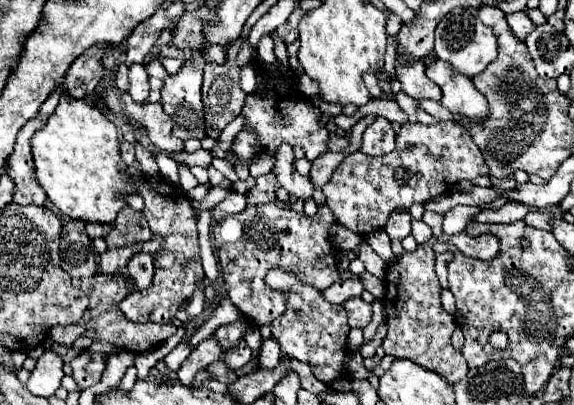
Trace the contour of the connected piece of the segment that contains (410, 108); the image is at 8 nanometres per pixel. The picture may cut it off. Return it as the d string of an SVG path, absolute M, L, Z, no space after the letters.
M401 90L401 92L395 94L395 102L397 102L399 108L403 108L403 112L409 116L409 122L415 122L415 120L417 120L417 118L415 118L417 102L415 102L411 96L407 96L407 94Z

